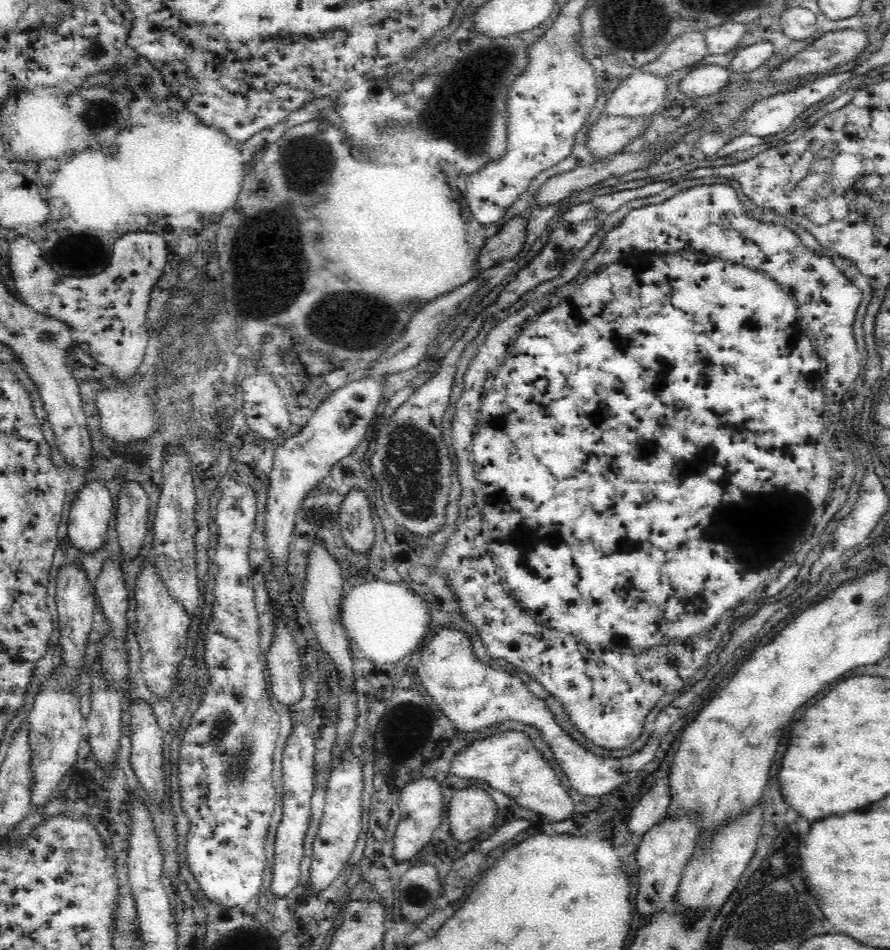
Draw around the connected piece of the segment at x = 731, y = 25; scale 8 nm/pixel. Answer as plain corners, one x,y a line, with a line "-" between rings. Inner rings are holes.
730,21
715,27
708,27
704,31
706,54
724,54
734,51
744,32
748,32
748,26
749,24

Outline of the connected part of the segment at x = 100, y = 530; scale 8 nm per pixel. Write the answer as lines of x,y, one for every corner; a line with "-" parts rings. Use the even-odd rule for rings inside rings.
92,480
75,495
69,510
67,537
82,554
100,550
110,522
112,498
104,482

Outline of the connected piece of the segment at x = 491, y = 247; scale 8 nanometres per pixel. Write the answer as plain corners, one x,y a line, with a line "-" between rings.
518,215
505,222
500,232
488,238
483,248
484,252
480,252
480,268
486,270
490,266
515,258
523,249
526,226
528,226
528,219
524,215

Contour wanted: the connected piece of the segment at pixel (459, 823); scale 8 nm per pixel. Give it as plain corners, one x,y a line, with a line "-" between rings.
478,786
458,789
448,796
445,815
452,838
468,842
488,830
496,818
497,806
492,796

